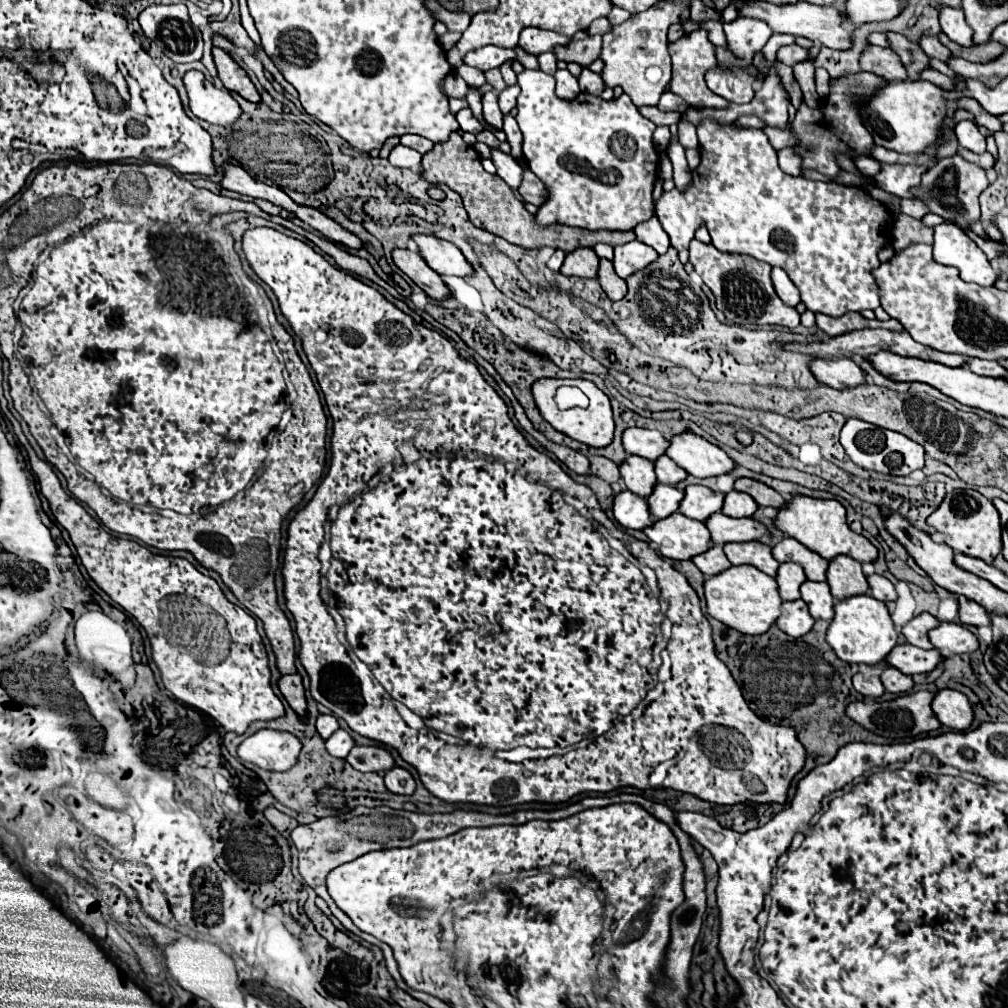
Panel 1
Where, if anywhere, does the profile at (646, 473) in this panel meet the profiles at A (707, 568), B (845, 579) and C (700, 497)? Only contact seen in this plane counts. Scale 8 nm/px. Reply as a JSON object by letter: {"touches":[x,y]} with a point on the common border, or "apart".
{"A":"apart","B":"apart","C":"apart"}

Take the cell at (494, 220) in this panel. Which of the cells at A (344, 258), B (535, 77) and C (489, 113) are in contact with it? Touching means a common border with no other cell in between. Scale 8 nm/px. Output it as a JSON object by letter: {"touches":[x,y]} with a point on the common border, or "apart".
{"A":"apart","B":{"touches":[536,223]},"C":"apart"}

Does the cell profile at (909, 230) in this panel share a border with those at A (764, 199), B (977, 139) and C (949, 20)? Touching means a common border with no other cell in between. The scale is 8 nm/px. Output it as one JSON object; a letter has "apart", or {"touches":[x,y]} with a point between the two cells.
{"A":{"touches":[892,227]},"B":"apart","C":"apart"}

